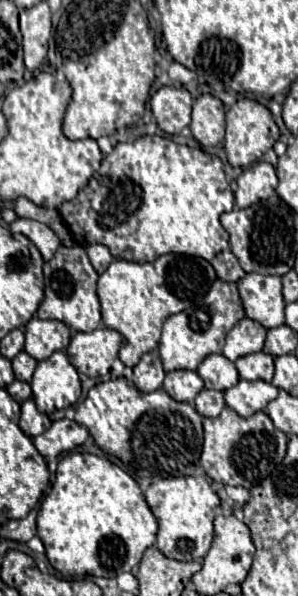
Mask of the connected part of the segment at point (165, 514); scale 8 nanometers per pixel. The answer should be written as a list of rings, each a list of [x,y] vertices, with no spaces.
[[[180,476],[154,482],[146,490],[146,502],[152,514],[158,518],[158,550],[174,560],[196,560],[200,562],[210,550],[214,528],[214,510],[220,506],[220,498],[210,488],[210,482],[204,476]]]

